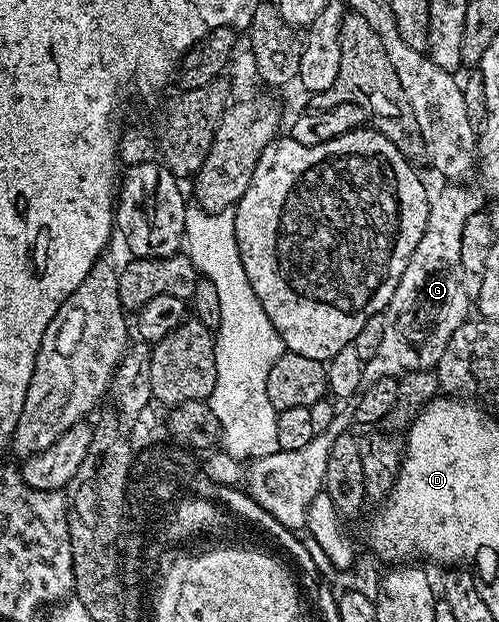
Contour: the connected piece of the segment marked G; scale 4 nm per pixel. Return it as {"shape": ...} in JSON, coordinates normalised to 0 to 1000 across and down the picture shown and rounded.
{"shape":[[[914,294],[892,296],[882,312],[864,318],[854,352],[854,371],[846,371],[846,384],[838,384],[838,397],[830,397],[830,410],[822,410],[822,423],[814,423],[814,436],[806,436],[806,449],[798,449],[798,461],[770,498],[774,532],[766,532],[766,558],[758,558],[758,571],[749,577],[727,582],[731,614],[760,606],[804,608],[814,600],[872,595],[878,577],[886,577],[886,564],[894,564],[894,551],[902,551],[902,539],[926,526],[926,519],[942,510],[942,479],[930,465],[930,431],[926,429],[926,365],[934,365],[934,352],[942,346],[964,341],[966,330],[938,304]]]}

